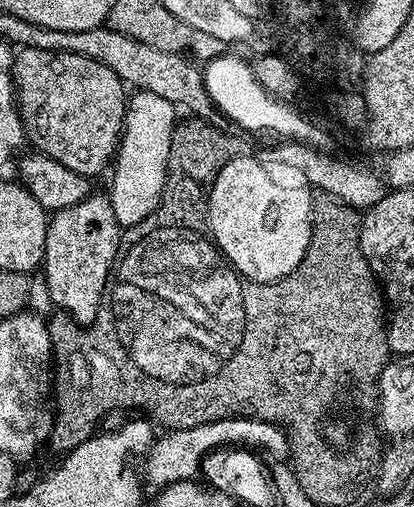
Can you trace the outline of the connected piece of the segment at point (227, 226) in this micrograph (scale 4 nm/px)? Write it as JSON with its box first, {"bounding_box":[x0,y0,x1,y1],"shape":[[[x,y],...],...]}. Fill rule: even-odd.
{"bounding_box":[209,155,311,283],"shape":[[[236,155],[209,186],[209,233],[229,264],[251,281],[270,283],[288,276],[309,249],[311,202],[306,192],[294,187],[293,175],[286,165],[266,164],[257,156]]]}

